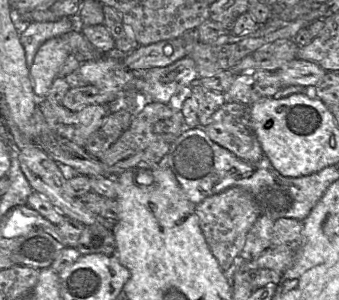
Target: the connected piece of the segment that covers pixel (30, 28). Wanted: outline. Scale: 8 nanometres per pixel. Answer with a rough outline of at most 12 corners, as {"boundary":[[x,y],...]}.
{"boundary":[[70,19],[27,23],[18,29],[30,68],[48,39],[74,30]]}

